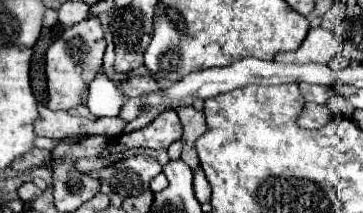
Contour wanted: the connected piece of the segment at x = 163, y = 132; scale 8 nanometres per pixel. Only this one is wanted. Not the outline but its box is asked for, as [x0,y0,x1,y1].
[101,110,181,157]

